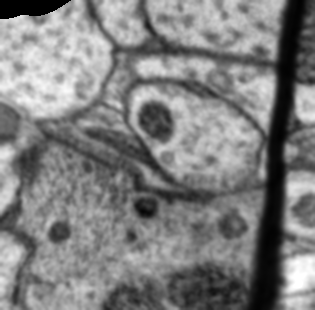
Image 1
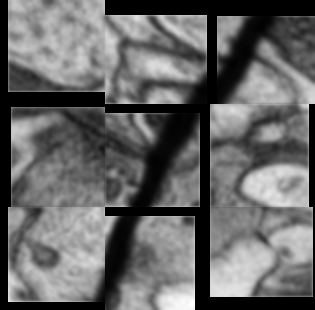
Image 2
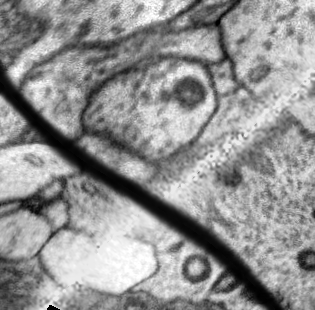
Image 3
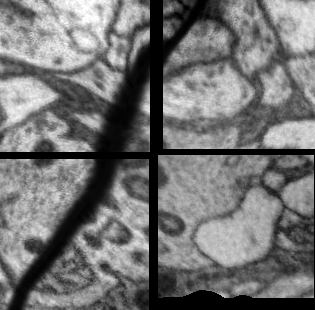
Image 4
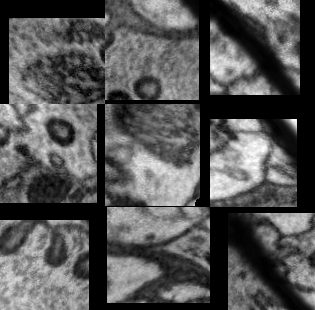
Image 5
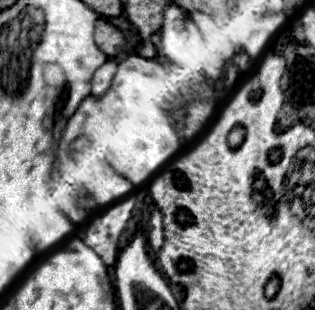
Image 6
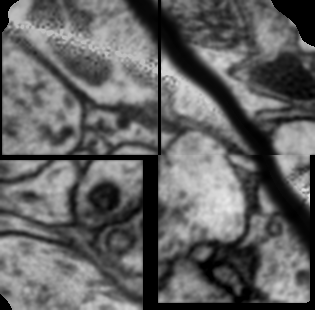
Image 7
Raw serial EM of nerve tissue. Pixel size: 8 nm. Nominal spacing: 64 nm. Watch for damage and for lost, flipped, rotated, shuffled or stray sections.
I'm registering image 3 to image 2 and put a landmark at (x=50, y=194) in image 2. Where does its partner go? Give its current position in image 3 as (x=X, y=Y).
(x=308, y=188)

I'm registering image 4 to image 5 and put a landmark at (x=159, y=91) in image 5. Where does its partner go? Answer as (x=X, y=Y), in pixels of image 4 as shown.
(x=164, y=177)

